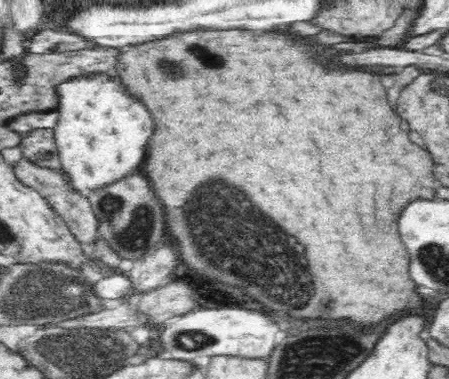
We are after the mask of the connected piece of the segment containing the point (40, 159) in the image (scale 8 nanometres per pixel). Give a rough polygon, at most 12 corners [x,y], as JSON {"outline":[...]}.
{"outline":[[36,129],[20,143],[23,157],[59,171],[54,130]]}

